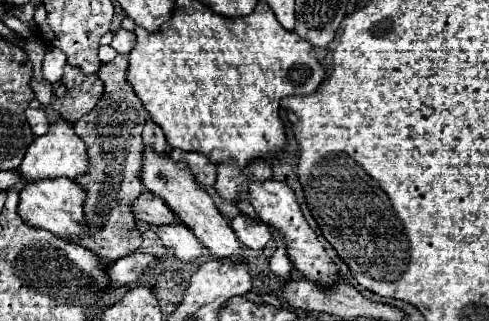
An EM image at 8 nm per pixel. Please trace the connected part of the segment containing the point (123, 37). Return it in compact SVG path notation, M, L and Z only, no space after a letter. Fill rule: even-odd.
M116 28L110 46L112 46L114 50L118 50L120 54L128 54L130 48L134 46L134 34L128 32L128 30L124 30L124 28Z

